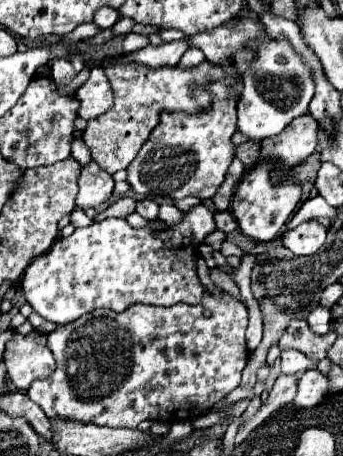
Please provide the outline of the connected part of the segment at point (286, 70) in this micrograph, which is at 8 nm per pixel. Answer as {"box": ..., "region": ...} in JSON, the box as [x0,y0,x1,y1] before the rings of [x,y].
{"box":[238,40,314,142],"region":[[[272,40],[262,44],[256,52],[254,64],[244,72],[242,80],[244,92],[238,100],[238,130],[250,142],[276,136],[282,128],[286,128],[286,124],[308,112],[308,104],[314,94],[310,68],[300,60],[300,56],[286,40]]]}

